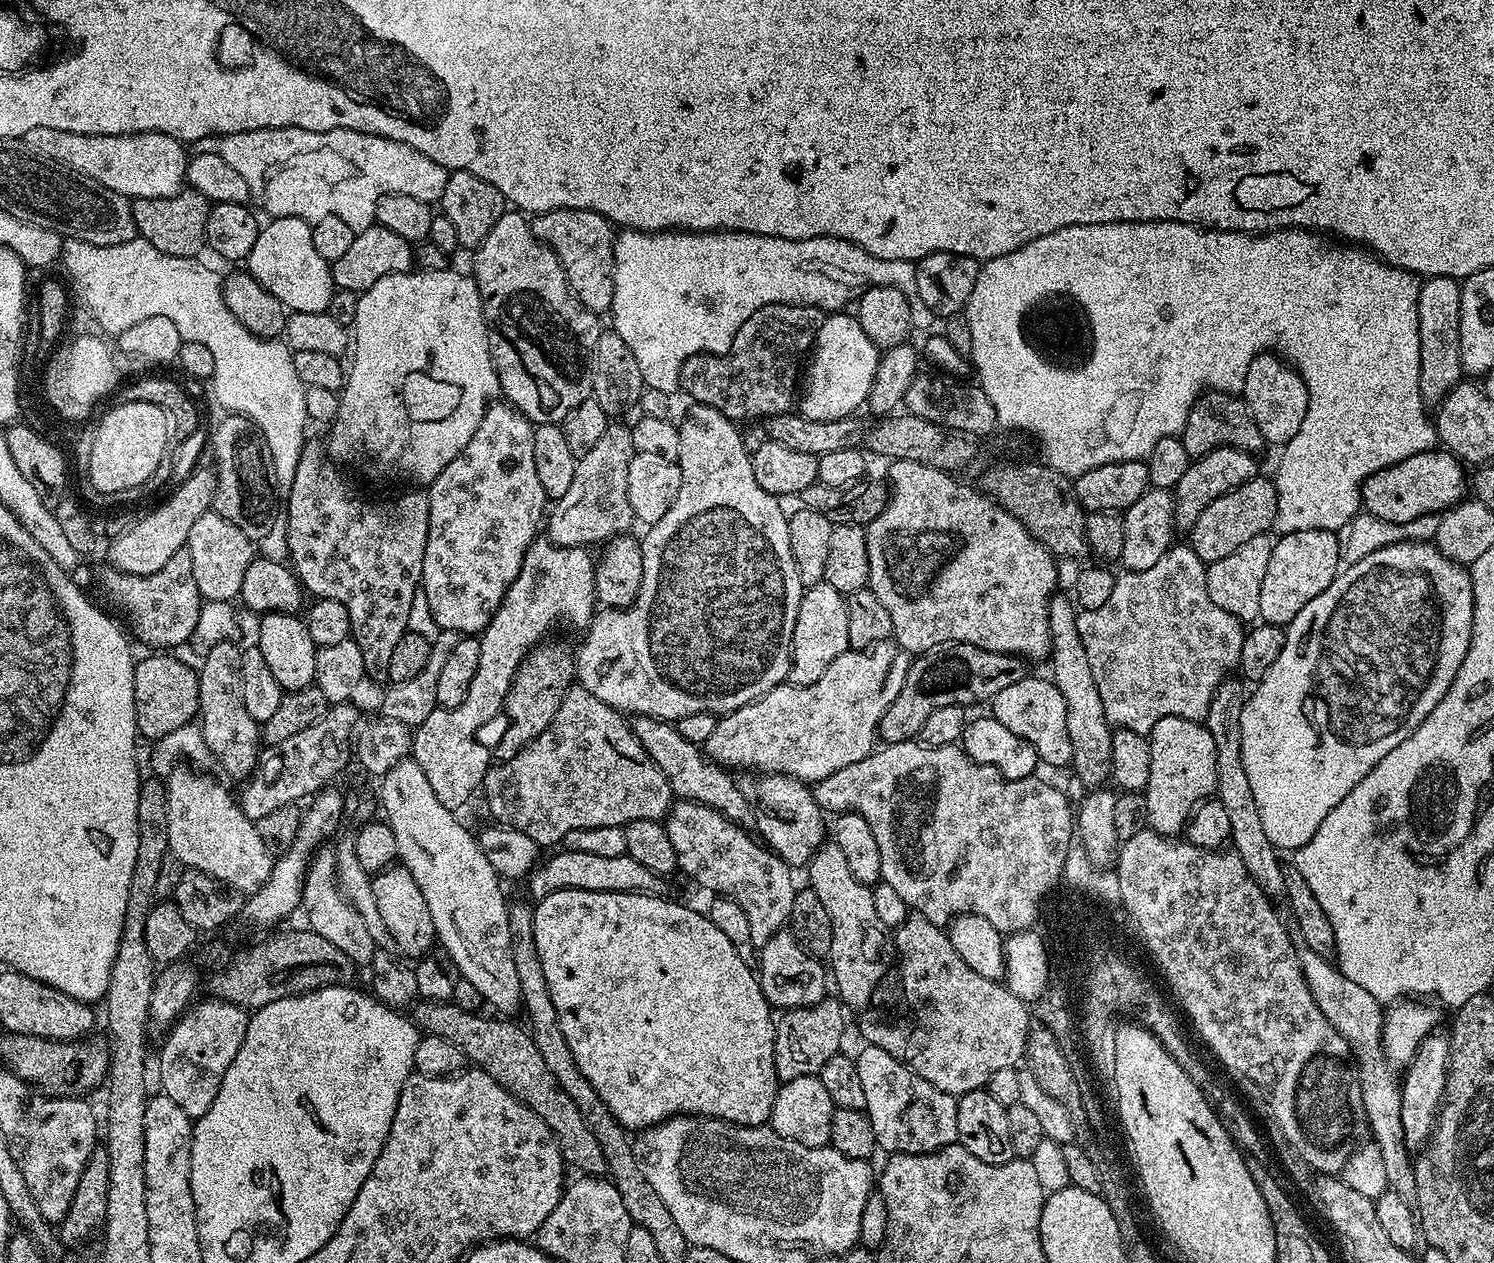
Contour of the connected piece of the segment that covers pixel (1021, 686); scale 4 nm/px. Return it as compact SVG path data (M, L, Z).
M1029 674L1022 678L1022 682L1014 682L1006 686L1006 690L998 690L990 701L990 715L1013 734L1018 734L1018 738L1026 738L1026 742L1033 744L1041 765L1065 769L1071 765L1072 746L1070 729L1066 726L1066 698L1062 698L1062 690L1058 690L1051 679L1044 677L1043 680L1040 676Z

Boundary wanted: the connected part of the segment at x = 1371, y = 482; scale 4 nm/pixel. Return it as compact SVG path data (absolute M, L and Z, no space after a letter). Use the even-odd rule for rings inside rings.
M1447 450L1414 454L1389 468L1378 470L1366 478L1360 488L1363 511L1382 518L1382 522L1414 522L1423 516L1443 513L1465 499L1465 465Z

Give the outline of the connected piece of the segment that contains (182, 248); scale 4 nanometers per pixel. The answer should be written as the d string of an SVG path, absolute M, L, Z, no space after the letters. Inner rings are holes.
M182 190L170 198L132 200L137 237L162 250L162 254L199 257L199 252L206 248L206 218L209 207L210 201L205 196L191 190Z

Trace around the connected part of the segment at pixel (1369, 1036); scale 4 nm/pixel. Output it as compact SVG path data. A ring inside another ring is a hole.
M1303 944L1297 947L1297 954L1311 996L1318 1002L1327 1021L1342 1034L1352 1050L1352 1057L1359 1070L1365 1121L1372 1130L1372 1142L1382 1156L1388 1183L1395 1186L1394 1190L1400 1196L1411 1197L1415 1193L1415 1185L1411 1182L1414 1162L1402 1129L1400 1074L1386 1058L1383 1005L1358 983L1346 978L1327 957L1314 953L1314 950Z

